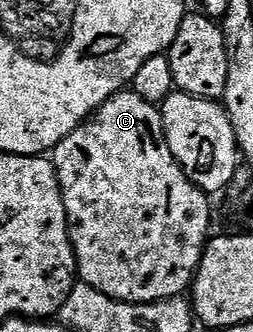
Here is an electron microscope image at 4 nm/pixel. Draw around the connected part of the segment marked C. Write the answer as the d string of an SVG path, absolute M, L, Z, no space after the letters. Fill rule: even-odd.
M132 89L119 91L104 106L98 108L85 123L81 123L72 134L64 137L64 141L58 143L52 152L52 162L62 190L66 220L70 226L70 244L74 247L74 260L78 263L77 274L81 282L92 285L100 293L125 303L158 303L162 299L177 299L193 284L194 274L198 272L202 260L202 251L206 248L208 236L211 234L211 200L205 191L200 190L182 172L172 149L168 149L168 141L162 128L162 112L155 104L144 101L144 97L140 97Z

